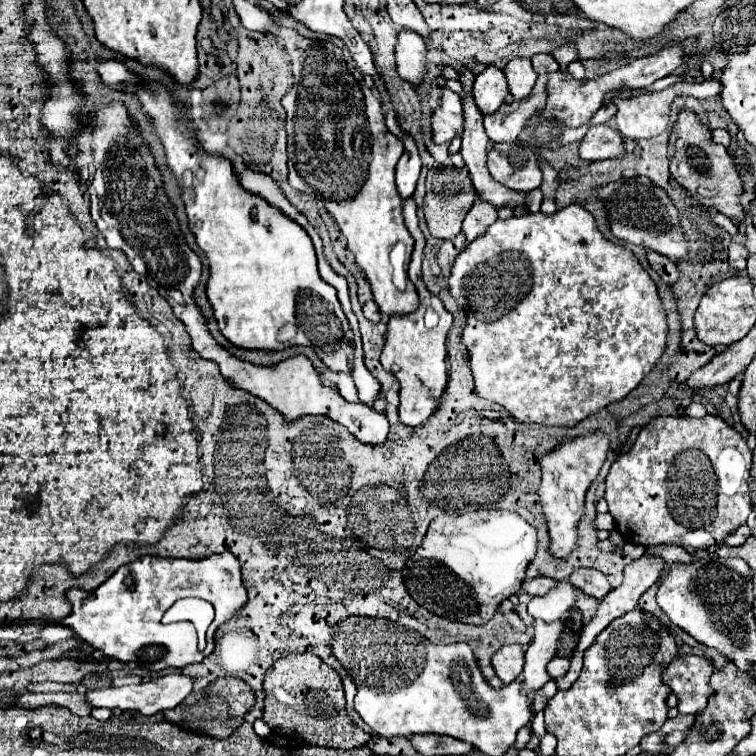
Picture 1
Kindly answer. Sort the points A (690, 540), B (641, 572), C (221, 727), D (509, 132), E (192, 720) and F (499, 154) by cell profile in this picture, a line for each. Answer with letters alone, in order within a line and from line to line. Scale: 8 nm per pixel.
A
B
C E
D
F

